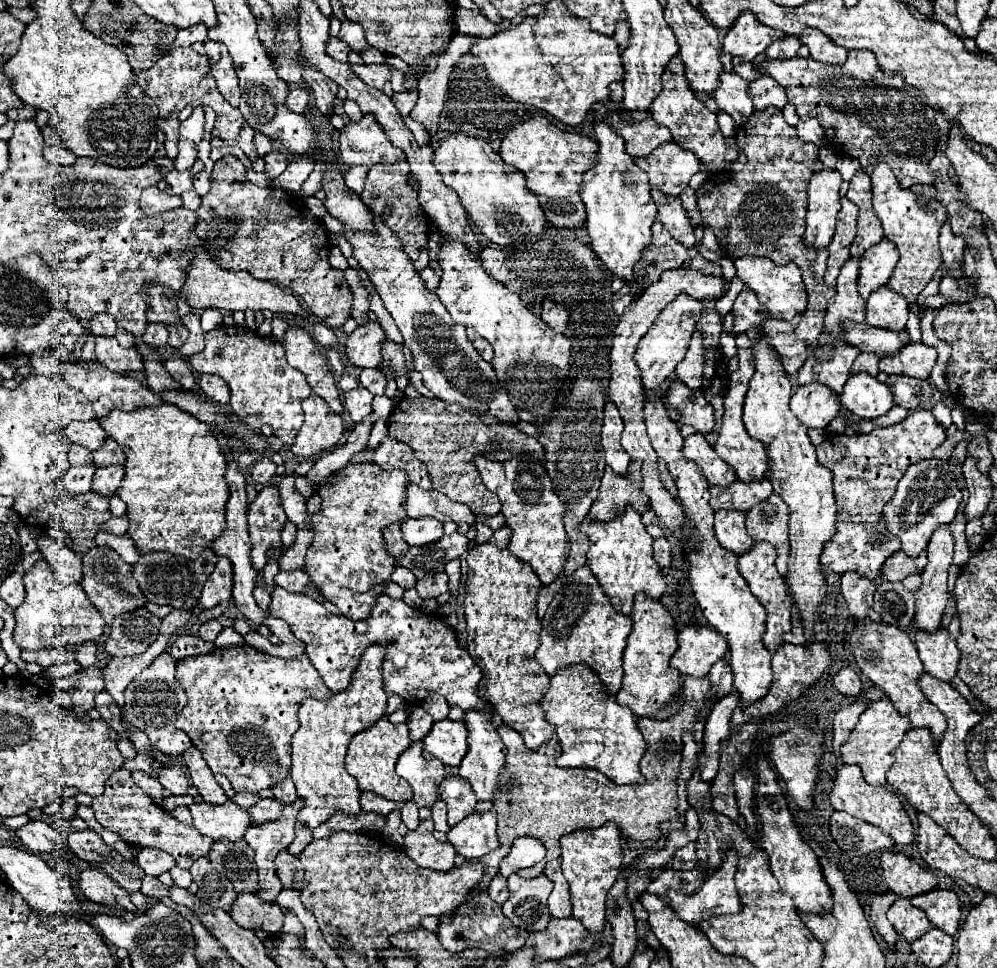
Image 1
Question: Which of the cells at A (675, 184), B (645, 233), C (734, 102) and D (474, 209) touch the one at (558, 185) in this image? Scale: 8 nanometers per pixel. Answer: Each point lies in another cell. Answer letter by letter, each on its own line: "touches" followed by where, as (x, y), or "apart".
A: apart
B: touches (582, 180)
C: apart
D: touches (525, 185)

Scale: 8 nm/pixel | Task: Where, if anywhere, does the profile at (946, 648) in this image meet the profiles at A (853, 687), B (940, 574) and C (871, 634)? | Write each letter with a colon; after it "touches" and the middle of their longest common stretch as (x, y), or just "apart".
A: apart
B: touches (927, 629)
C: touches (919, 657)

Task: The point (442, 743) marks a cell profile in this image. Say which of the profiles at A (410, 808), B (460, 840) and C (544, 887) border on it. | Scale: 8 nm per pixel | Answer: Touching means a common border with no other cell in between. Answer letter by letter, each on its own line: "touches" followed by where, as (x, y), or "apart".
A: apart
B: apart
C: apart

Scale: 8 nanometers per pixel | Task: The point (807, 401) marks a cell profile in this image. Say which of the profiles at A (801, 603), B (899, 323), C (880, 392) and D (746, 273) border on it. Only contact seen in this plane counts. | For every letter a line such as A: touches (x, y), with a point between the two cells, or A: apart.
A: touches (792, 412)
B: apart
C: touches (839, 401)
D: apart

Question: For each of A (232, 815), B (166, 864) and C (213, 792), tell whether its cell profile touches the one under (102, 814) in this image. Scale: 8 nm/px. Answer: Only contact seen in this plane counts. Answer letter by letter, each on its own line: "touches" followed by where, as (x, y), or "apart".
A: touches (201, 832)
B: touches (168, 853)
C: apart

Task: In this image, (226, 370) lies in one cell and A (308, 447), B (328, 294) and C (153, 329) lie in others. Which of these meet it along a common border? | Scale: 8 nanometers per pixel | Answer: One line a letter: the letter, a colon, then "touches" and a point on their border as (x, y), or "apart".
A: touches (302, 420)
B: apart
C: apart

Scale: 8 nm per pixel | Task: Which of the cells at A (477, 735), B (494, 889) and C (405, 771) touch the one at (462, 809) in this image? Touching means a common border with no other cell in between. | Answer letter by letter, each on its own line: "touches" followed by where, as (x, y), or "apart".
A: touches (469, 784)
B: apart
C: touches (439, 785)

